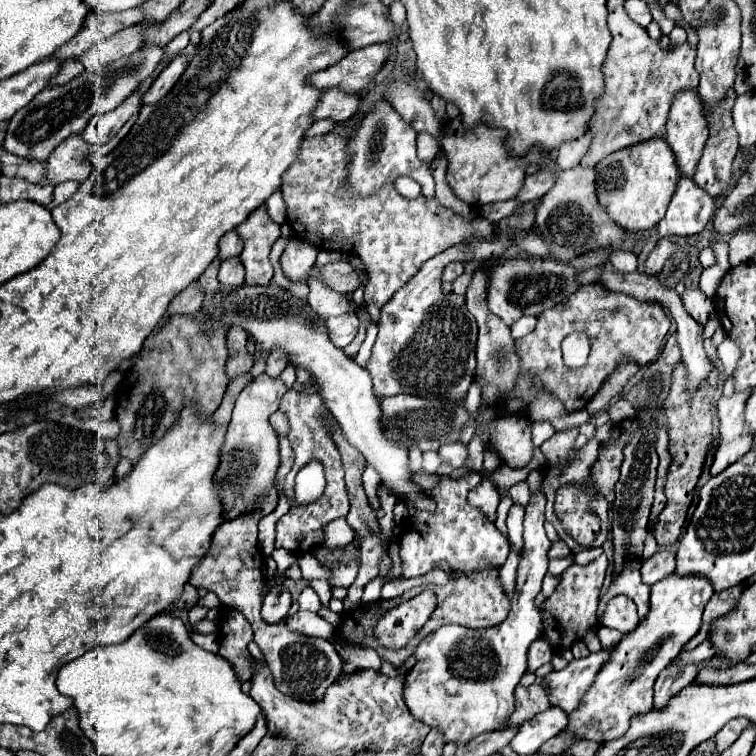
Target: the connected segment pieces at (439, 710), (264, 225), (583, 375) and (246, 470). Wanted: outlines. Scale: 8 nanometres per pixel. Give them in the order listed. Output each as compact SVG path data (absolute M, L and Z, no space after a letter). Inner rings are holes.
M538 492L526 506L524 516L524 550L518 564L518 586L511 600L508 618L488 630L468 630L448 624L430 634L416 648L418 662L404 676L404 702L412 716L444 734L444 742L466 748L476 736L502 730L514 712L514 688L526 672L528 646L542 636L540 612L534 606L534 594L541 591L548 570L550 540L544 532L546 498Z
M260 206L256 214L238 226L238 232L244 240L244 250L240 254L240 262L246 268L246 284L248 286L268 286L272 280L272 264L270 264L270 248L280 238L280 226L270 220L266 208Z
M602 284L580 286L578 292L572 294L572 298L568 298L566 304L554 306L552 310L546 310L542 316L538 316L534 332L516 340L516 354L520 358L520 376L510 394L512 398L522 398L526 404L538 398L540 392L528 388L524 382L524 374L534 372L542 378L544 384L542 392L554 394L568 412L582 410L624 356L634 358L640 366L656 360L662 350L662 340L668 334L668 328L670 320L664 314L664 308L656 306L654 302L640 302L632 296L624 296L622 292L612 292ZM574 330L588 332L592 350L584 368L568 370L562 362L560 342L566 334Z
M260 374L246 386L244 394L238 396L236 400L232 420L226 430L220 466L214 474L222 508L226 512L226 520L234 518L236 514L248 512L254 506L254 502L260 500L262 494L274 482L274 474L278 470L278 436L270 426L268 418L278 410L280 398L284 396L284 392L286 392L286 386L282 384L282 380L270 378L268 374Z

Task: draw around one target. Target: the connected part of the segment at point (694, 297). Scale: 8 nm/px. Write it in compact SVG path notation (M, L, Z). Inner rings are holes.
M696 286L686 288L686 292L682 294L682 304L684 304L686 312L688 312L696 322L700 322L702 326L706 324L708 314L714 310L714 300L708 298L708 296L706 296L700 288L696 288Z

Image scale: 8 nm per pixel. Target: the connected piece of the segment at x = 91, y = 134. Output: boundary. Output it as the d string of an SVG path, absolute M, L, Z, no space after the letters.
M132 92L118 108L114 108L112 112L100 114L100 116L92 116L88 122L88 128L82 132L82 138L90 144L106 144L120 128L122 124L132 116L138 114L142 106L142 98L138 92Z

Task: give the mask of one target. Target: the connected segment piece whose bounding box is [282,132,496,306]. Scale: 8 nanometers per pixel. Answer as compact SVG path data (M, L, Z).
M322 134L302 142L298 162L284 174L282 194L286 202L286 222L294 236L312 242L318 250L338 250L356 256L368 272L364 300L384 306L392 294L402 288L420 266L450 246L492 240L496 226L486 218L466 220L454 210L442 206L436 198L418 196L408 200L400 196L394 184L384 184L372 196L356 196L348 188L348 136Z

